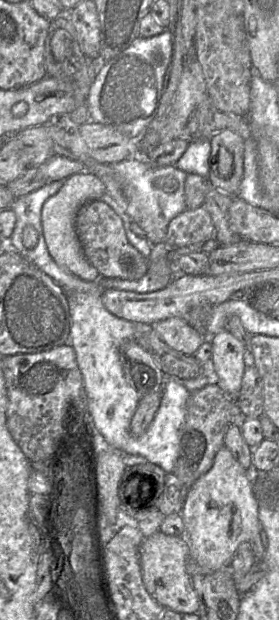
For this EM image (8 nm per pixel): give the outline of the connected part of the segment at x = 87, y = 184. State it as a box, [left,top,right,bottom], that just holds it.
[41,171,106,282]

